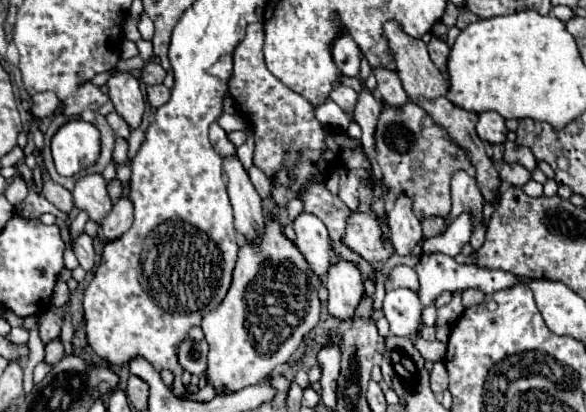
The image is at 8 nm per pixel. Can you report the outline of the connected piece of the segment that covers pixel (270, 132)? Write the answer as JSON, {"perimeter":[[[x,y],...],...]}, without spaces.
{"perimeter":[[[251,23],[247,25],[247,33],[243,41],[233,51],[233,75],[229,79],[229,93],[239,103],[241,117],[255,127],[255,155],[253,163],[267,175],[275,175],[279,163],[283,163],[283,151],[291,151],[291,147],[299,147],[303,155],[303,163],[295,167],[295,183],[291,183],[291,191],[271,191],[277,205],[287,205],[291,197],[299,191],[307,179],[313,177],[315,171],[327,173],[327,163],[321,159],[325,131],[323,125],[315,119],[313,105],[279,81],[265,65],[263,59],[263,25]]]}

